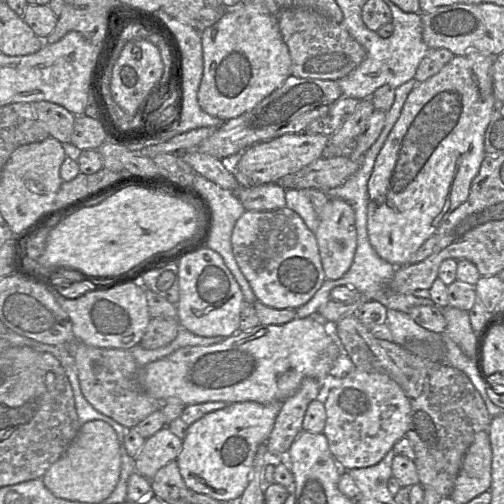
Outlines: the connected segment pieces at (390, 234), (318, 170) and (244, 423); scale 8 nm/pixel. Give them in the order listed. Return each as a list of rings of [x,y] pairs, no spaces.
[[[468,52],[464,55],[455,56],[436,75],[424,82],[418,83],[408,95],[399,119],[395,123],[383,148],[377,156],[372,174],[368,181],[369,203],[367,209],[367,232],[369,241],[378,256],[395,267],[407,265],[418,249],[432,235],[436,234],[443,221],[445,221],[455,209],[463,204],[470,195],[472,181],[478,175],[481,164],[486,156],[484,148],[485,132],[494,111],[498,107],[498,103],[493,94],[492,67],[494,60],[495,57],[488,54]]]
[[[338,156],[333,158],[319,158],[302,168],[298,172],[286,175],[277,182],[285,189],[307,189],[316,188],[323,191],[341,186],[360,168],[360,161],[353,161],[348,156]]]
[[[232,403],[190,425],[176,459],[187,488],[218,501],[237,502],[248,486],[255,454],[259,446],[268,440],[280,405]]]

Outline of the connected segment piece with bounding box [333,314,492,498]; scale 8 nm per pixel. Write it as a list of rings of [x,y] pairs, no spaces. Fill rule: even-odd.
[[[354,314],[335,323],[333,332],[338,336],[343,351],[350,357],[356,369],[384,373],[402,388],[411,405],[411,422],[405,437],[410,441],[415,453],[414,463],[419,484],[423,488],[433,488],[441,497],[450,498],[468,448],[477,433],[489,433],[492,419],[484,400],[469,377],[449,364],[423,359],[393,341],[377,338]]]

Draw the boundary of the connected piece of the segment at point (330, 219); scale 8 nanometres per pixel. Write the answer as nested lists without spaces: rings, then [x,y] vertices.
[[[332,198],[324,206],[318,218],[319,225],[314,235],[317,240],[325,278],[327,280],[337,280],[346,274],[354,260],[357,247],[355,212],[348,202]]]

